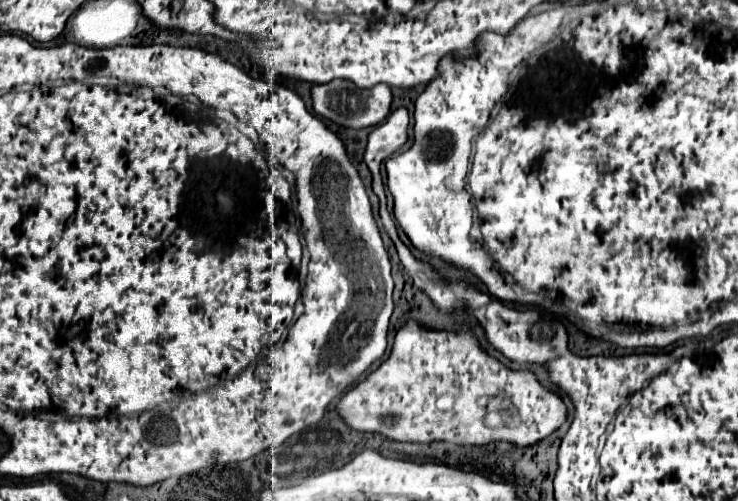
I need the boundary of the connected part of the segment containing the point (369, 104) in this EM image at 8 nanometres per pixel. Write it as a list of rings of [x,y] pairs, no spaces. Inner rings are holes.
[[[335,79],[327,85],[313,85],[311,97],[313,97],[313,109],[317,115],[351,129],[375,127],[389,115],[389,109],[391,109],[391,89],[383,83],[375,85],[373,89],[357,89],[351,81]]]

